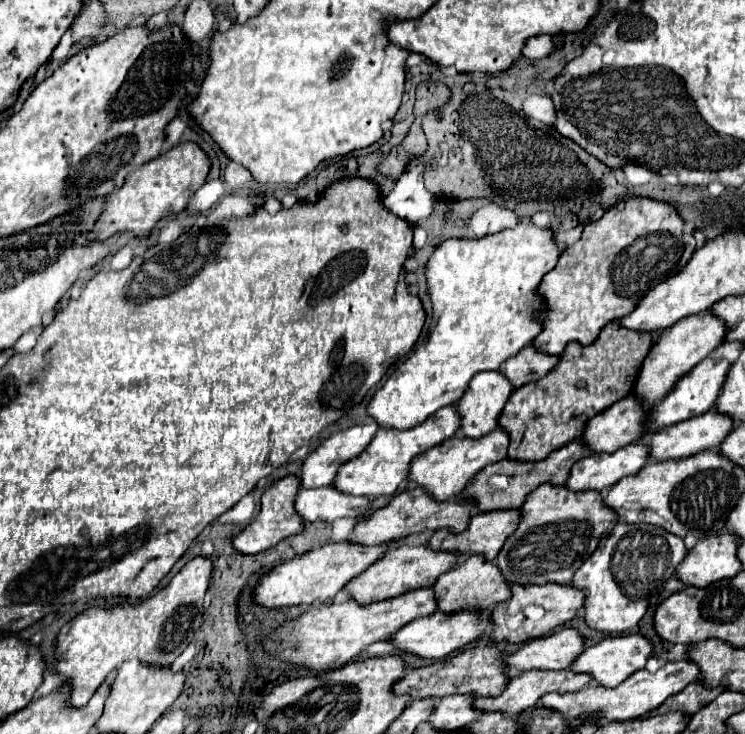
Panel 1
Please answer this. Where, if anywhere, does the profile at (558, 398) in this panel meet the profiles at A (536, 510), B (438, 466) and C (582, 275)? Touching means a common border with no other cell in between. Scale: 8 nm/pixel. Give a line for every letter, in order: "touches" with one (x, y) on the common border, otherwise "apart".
A: apart
B: touches (507, 438)
C: touches (593, 341)

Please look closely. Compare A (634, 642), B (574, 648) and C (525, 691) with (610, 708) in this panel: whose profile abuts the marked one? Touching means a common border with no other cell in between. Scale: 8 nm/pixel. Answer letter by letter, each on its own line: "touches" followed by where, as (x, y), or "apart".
A: touches (619, 683)
B: apart
C: touches (564, 693)

